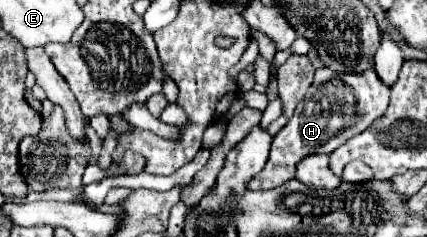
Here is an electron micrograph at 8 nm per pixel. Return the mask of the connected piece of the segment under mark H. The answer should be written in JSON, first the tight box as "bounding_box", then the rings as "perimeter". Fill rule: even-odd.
{"bounding_box":[247,67,391,189],"perimeter":[[[325,67],[315,69],[309,93],[305,93],[301,105],[297,105],[297,113],[293,113],[287,125],[273,137],[265,169],[247,183],[247,189],[273,189],[289,179],[295,179],[295,167],[303,157],[315,153],[329,155],[349,141],[349,137],[363,133],[375,119],[379,119],[389,105],[389,95],[391,87],[387,87],[373,69],[363,73],[337,73]]]}

